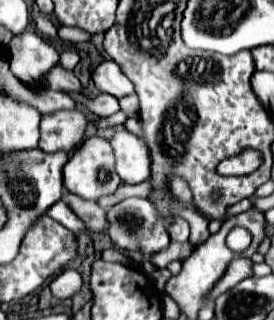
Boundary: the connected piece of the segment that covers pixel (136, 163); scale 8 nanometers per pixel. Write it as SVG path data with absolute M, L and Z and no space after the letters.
M117 126L111 146L117 158L117 174L125 184L139 184L149 180L151 176L151 158L149 158L149 148L145 142L125 130L125 126Z

